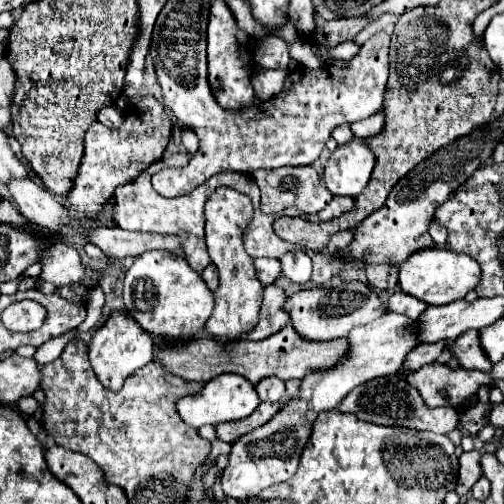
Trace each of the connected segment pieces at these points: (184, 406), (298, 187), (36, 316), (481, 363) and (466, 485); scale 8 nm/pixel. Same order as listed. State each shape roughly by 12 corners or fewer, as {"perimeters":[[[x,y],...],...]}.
{"perimeters":[[[219,375],[181,397],[181,419],[199,429],[251,415],[261,401],[241,375]],[[313,167],[253,171],[261,209],[319,213],[331,199]],[[35,301],[13,303],[3,311],[11,331],[33,331],[45,319]],[[465,331],[449,345],[463,369],[489,371],[477,331]],[[473,449],[459,457],[457,493],[463,497],[481,477],[481,455]]]}

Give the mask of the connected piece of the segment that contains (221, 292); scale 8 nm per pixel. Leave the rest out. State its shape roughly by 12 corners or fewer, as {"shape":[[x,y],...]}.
{"shape":[[219,187],[205,239],[221,281],[207,333],[239,339],[259,319],[263,285],[243,247],[251,199]]}

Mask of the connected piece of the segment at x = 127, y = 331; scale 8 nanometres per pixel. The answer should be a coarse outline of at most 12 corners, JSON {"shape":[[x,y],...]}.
{"shape":[[123,311],[93,333],[89,359],[115,393],[153,361],[153,339]]}

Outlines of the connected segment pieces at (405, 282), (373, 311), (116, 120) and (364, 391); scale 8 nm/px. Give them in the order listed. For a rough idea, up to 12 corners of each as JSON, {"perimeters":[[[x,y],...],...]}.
{"perimeters":[[[419,249],[399,265],[399,287],[447,305],[477,287],[465,253]],[[359,281],[303,289],[285,301],[307,341],[341,339],[385,313]],[[113,107],[105,109],[97,115],[107,127],[121,127],[123,113]],[[401,375],[371,379],[337,407],[361,421],[449,433],[457,409],[431,409]]]}

